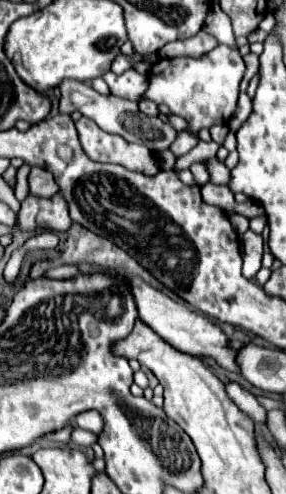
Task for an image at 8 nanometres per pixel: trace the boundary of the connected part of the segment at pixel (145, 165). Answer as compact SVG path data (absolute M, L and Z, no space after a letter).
M81 117L75 127L79 131L81 147L91 161L117 163L143 175L155 175L155 171L161 171L161 163L149 147L129 145L123 137L101 131L97 123L87 117Z

